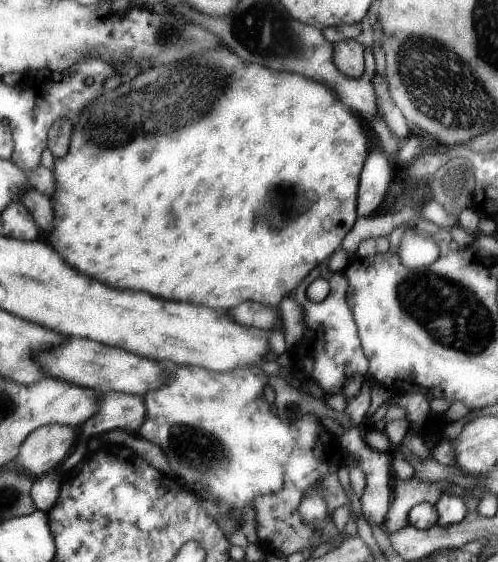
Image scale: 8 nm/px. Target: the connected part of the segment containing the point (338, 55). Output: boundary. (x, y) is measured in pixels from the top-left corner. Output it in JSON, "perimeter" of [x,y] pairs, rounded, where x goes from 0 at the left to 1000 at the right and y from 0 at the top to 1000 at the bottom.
{"perimeter":[[[711,69],[677,75],[669,78],[669,110],[687,132],[717,141],[731,128],[731,85]]]}

